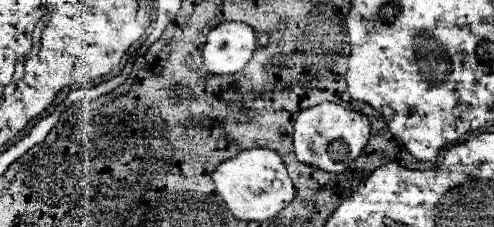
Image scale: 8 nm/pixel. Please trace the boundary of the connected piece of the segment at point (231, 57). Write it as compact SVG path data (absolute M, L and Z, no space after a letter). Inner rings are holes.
M223 22L209 32L203 60L213 74L235 74L251 60L257 48L255 32L241 22Z

